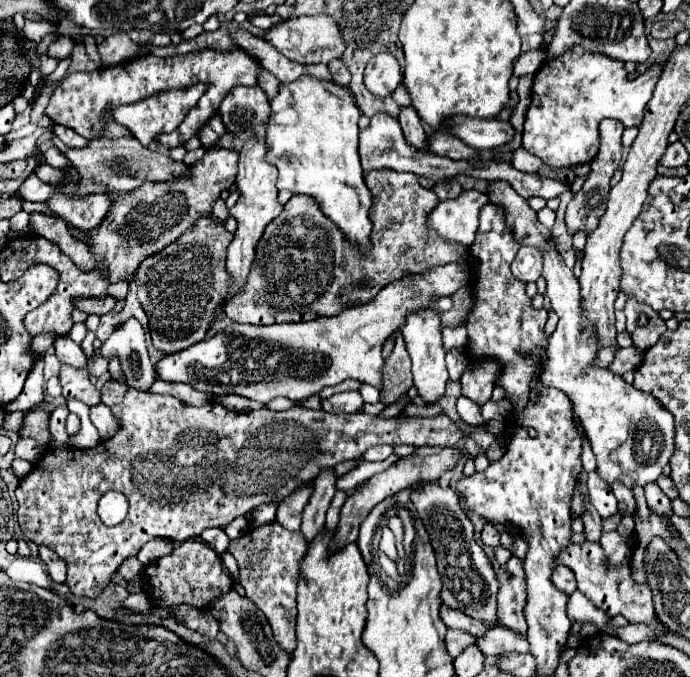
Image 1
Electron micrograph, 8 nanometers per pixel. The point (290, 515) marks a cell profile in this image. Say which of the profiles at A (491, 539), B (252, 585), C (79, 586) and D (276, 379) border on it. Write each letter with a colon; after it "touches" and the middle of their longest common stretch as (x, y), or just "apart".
A: apart
B: touches (285, 527)
C: touches (295, 490)
D: apart

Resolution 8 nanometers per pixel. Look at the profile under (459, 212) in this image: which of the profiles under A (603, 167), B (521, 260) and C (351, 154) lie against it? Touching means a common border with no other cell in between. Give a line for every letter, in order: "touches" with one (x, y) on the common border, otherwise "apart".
A: apart
B: apart
C: apart

